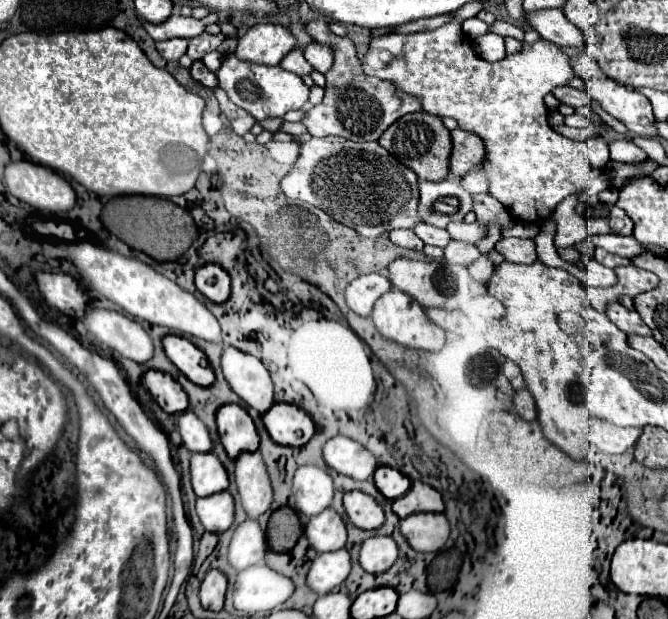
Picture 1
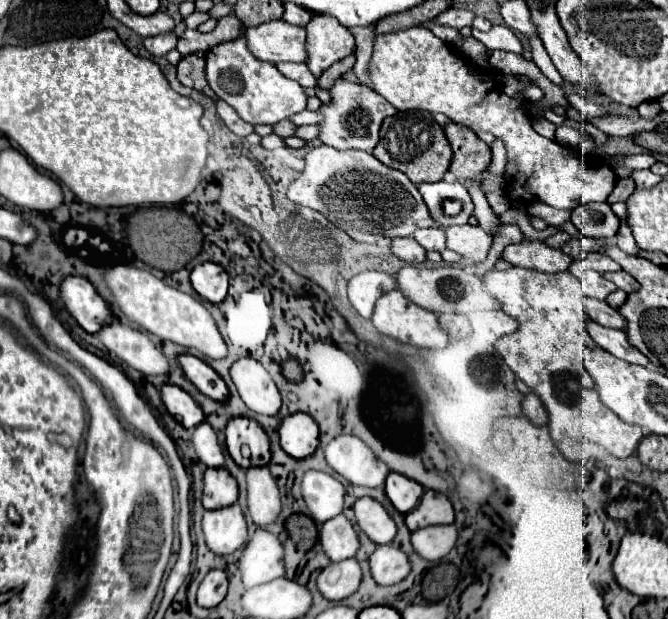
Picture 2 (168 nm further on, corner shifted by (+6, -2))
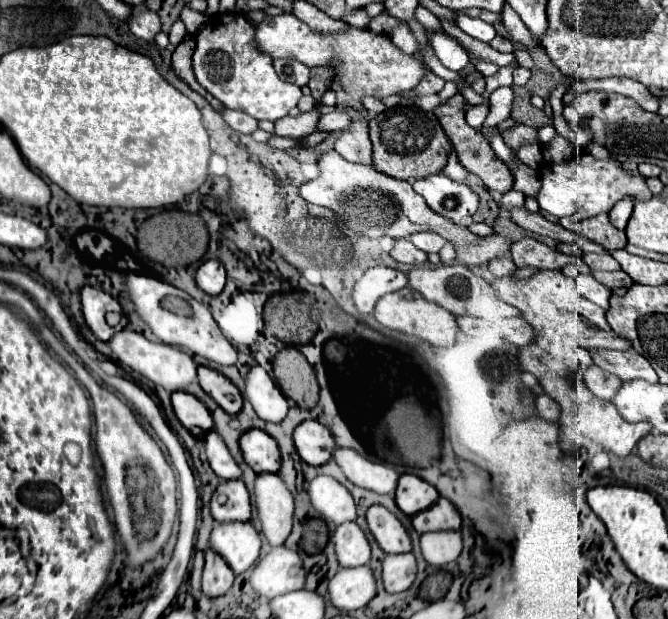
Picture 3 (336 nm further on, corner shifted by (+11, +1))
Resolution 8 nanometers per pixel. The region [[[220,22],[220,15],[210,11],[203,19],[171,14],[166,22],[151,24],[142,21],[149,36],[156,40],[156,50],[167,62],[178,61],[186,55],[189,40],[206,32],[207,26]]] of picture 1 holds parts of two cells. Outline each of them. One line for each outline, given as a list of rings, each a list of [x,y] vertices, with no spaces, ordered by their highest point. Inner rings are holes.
[[[210,11],[203,19],[195,19],[192,16],[171,14],[166,22],[151,24],[142,21],[143,27],[149,36],[156,41],[170,40],[171,38],[183,38],[191,40],[206,32],[207,26],[220,22],[220,15]]]
[[[171,38],[170,40],[156,41],[156,50],[167,62],[178,61],[186,55],[189,40],[183,38]]]

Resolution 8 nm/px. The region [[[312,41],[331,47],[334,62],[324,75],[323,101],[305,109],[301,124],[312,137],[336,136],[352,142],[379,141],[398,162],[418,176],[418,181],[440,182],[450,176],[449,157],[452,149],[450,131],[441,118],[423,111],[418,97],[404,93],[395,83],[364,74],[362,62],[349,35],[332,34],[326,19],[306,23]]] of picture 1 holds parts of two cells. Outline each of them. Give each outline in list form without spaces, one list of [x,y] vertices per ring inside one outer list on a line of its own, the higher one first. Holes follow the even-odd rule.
[[[313,19],[306,23],[306,32],[312,41],[330,46],[334,58],[331,69],[324,75],[326,86],[323,101],[306,107],[305,117],[300,121],[309,135],[316,138],[336,136],[352,142],[378,141],[383,132],[399,118],[423,111],[422,101],[418,97],[404,93],[391,81],[364,74],[353,40],[349,35],[332,34],[326,19]]]
[[[421,111],[405,114],[378,138],[379,144],[418,176],[418,181],[440,182],[450,176],[449,157],[452,149],[450,131],[441,118]]]

